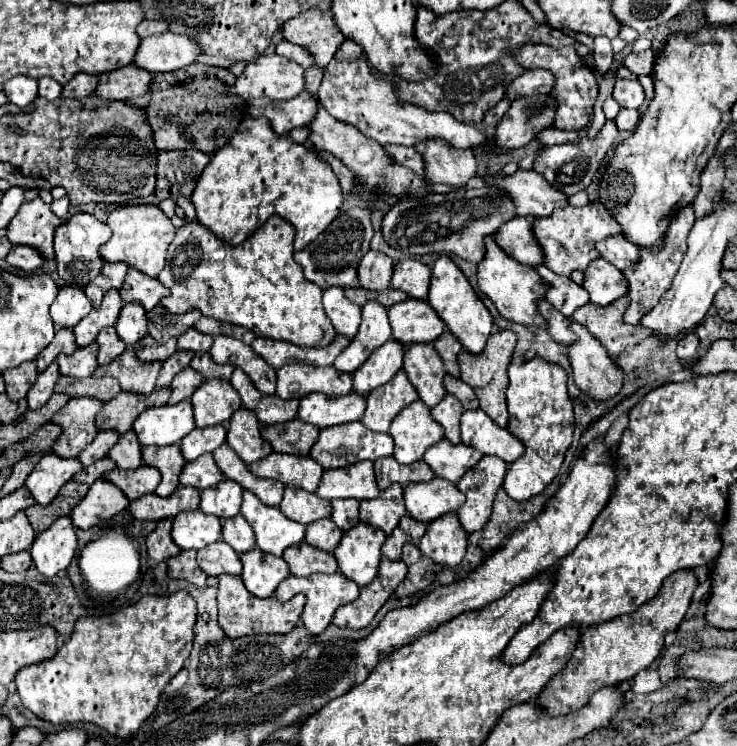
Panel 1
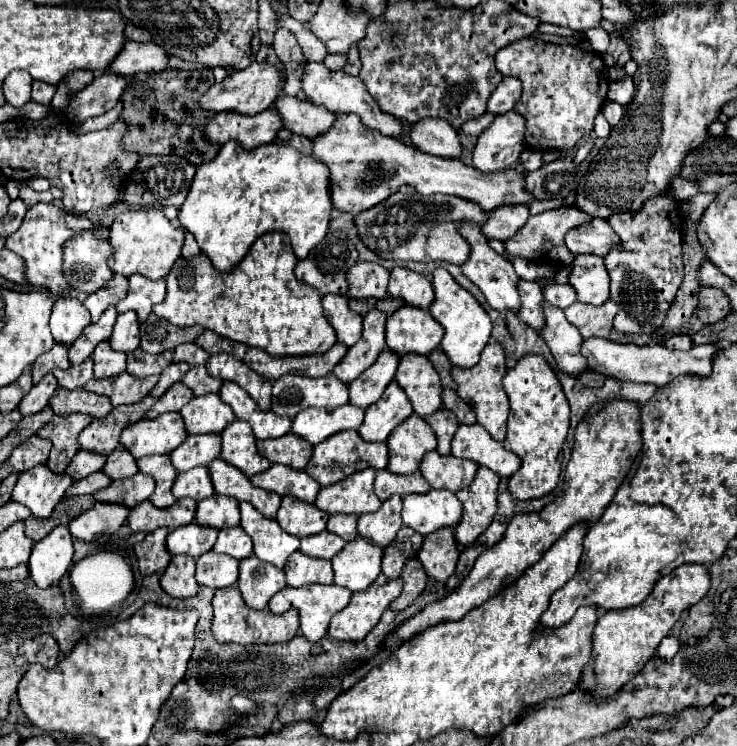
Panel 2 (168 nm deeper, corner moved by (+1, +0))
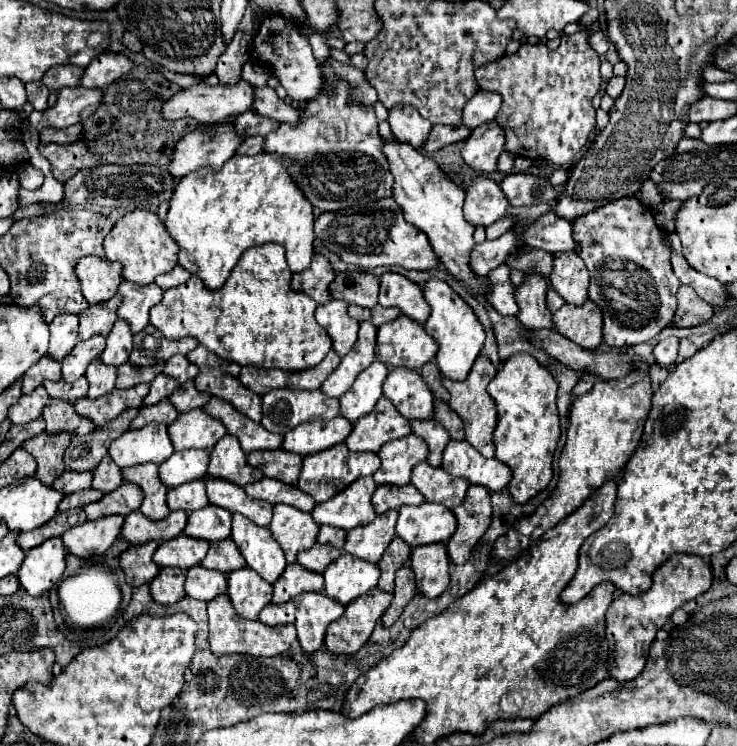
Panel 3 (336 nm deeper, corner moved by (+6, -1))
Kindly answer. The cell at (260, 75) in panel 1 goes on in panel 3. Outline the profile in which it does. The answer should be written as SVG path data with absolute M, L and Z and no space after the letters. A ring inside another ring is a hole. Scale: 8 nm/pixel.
M238 81L236 85L216 85L210 87L206 83L192 85L188 89L180 89L168 101L162 103L162 117L166 121L176 121L182 117L192 117L198 123L222 123L230 115L240 115L252 107L252 85L246 81Z

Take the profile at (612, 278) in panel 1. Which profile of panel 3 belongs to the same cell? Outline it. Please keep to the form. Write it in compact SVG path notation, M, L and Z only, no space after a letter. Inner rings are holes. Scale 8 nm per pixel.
M574 251L552 253L554 267L550 273L552 289L570 305L582 305L588 299L588 269Z

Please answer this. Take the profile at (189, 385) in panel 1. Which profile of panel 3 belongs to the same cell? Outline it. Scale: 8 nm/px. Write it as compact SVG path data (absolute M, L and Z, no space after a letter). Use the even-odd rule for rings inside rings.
M160 401L156 405L152 405L152 407L142 407L138 411L136 419L132 421L130 429L140 429L140 427L144 427L148 423L164 423L164 425L170 425L170 423L176 421L176 417L178 417L178 413L176 413L176 409L172 409L170 401Z

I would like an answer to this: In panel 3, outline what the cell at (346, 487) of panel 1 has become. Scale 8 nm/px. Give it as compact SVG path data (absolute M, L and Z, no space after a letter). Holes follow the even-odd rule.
M370 477L354 481L348 489L344 489L344 493L332 497L332 501L318 503L312 511L312 519L318 525L330 525L344 531L368 525L376 519L370 503L374 491L376 483Z

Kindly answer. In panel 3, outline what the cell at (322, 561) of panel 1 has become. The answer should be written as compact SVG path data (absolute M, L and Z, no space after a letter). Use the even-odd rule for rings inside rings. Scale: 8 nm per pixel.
M294 563L284 569L280 579L274 583L274 599L272 603L288 603L292 597L314 591L320 593L324 587L324 579L318 573L308 573L308 569L302 569L302 565Z

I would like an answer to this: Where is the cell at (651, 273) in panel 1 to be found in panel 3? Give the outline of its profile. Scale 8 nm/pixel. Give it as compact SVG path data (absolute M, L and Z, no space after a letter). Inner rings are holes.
M622 197L576 217L572 229L576 253L590 273L588 299L602 309L604 341L608 345L644 343L672 323L680 283L672 273L670 247L662 243L664 233L646 205L636 197Z

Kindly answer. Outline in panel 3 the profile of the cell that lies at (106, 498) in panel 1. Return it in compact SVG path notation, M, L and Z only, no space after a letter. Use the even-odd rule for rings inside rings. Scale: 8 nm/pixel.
M102 517L100 521L86 521L76 529L68 529L62 535L64 547L86 561L100 557L118 539L122 521L124 517Z

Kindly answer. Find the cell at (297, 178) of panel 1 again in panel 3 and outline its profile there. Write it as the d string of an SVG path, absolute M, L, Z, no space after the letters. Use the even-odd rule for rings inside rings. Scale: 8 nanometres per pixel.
M270 153L254 157L234 155L216 173L188 173L180 179L170 199L166 229L178 243L178 265L202 279L208 289L220 289L240 255L264 243L278 243L286 251L292 273L304 271L314 255L312 205L292 185L286 161Z

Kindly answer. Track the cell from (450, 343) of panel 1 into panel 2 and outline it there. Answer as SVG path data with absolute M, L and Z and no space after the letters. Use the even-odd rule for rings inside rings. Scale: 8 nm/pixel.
M437 348L437 350L433 350L433 352L429 354L429 360L433 362L435 370L439 372L439 376L441 376L441 380L443 380L445 388L457 388L457 386L453 386L453 378L451 378L451 362L449 362L447 354L445 354L443 350Z

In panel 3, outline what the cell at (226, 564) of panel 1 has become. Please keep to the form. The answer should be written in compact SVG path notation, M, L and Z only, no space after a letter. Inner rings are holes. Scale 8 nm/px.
M192 567L186 571L186 585L184 591L188 597L198 601L212 601L218 595L226 593L226 575L212 573L204 567Z

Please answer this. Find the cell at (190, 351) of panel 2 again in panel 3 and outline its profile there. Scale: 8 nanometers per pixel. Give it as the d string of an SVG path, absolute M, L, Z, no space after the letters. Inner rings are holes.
M180 355L168 359L166 365L164 365L164 375L178 379L180 385L184 385L186 381L194 379L198 373L200 373L200 369L196 365L192 365L186 357L180 357Z

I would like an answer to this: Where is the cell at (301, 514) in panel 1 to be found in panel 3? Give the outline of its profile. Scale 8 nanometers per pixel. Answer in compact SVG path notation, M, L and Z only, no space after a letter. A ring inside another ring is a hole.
M276 505L270 523L272 537L280 543L286 561L296 563L298 553L308 551L316 543L318 525L312 521L310 513L300 513L288 505Z

